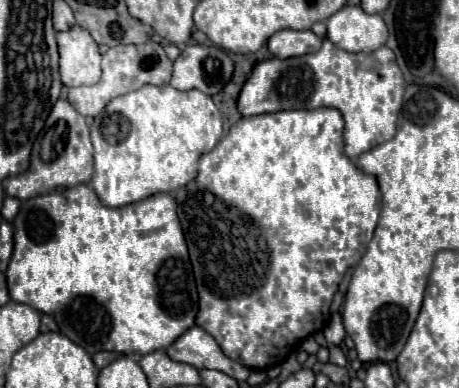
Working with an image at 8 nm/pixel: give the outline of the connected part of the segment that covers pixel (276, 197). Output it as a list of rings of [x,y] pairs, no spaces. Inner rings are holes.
[[[317,108],[317,110],[285,110],[265,116],[241,118],[231,126],[229,134],[207,154],[199,158],[199,174],[193,182],[177,190],[177,214],[187,240],[189,258],[195,272],[195,284],[199,292],[199,312],[195,324],[209,332],[223,354],[237,364],[243,364],[249,370],[267,370],[269,366],[283,364],[291,350],[299,346],[315,330],[323,330],[329,320],[329,306],[333,294],[347,272],[349,266],[357,264],[367,250],[367,244],[373,238],[377,216],[381,210],[381,192],[375,176],[363,174],[343,152],[343,118],[335,108]]]

